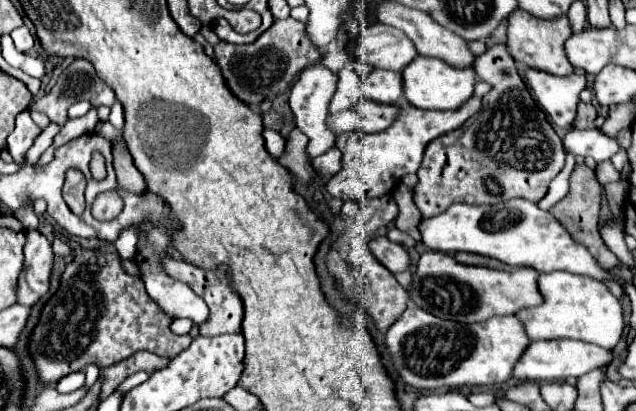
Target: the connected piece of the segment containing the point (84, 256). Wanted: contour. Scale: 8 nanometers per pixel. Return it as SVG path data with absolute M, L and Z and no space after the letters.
M77 247L77 255L73 257L71 263L67 263L63 271L61 285L57 293L49 297L49 301L43 305L39 321L29 337L29 353L35 363L37 379L43 385L55 385L61 377L83 371L87 365L97 365L97 367L111 367L137 351L151 351L159 357L173 359L181 351L185 351L191 343L189 335L175 335L169 325L171 317L165 315L165 311L147 295L145 285L141 279L129 277L121 265L119 265L119 255L117 253L105 253L105 251L85 251Z

